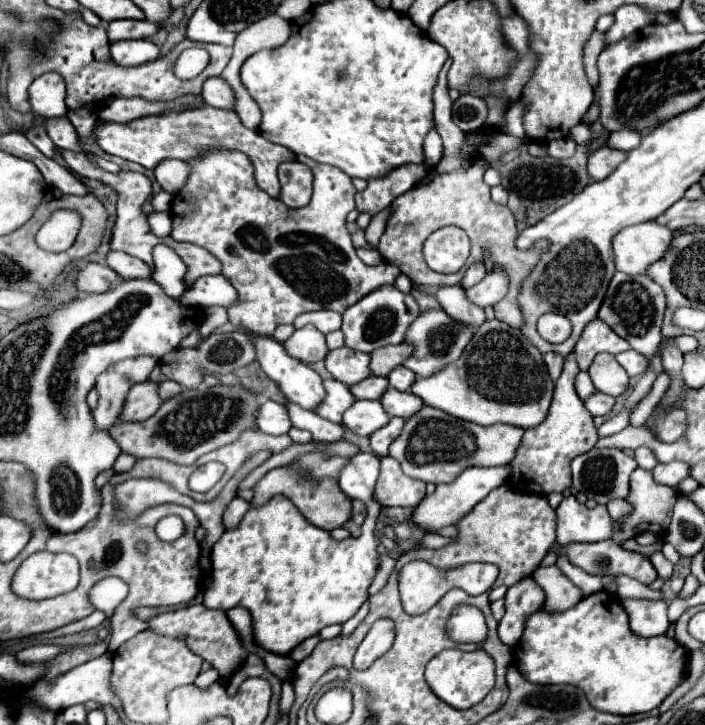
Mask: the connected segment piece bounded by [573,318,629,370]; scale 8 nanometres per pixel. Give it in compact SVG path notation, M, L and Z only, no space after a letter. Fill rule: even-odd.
M595 318L591 320L583 332L581 332L581 338L577 340L575 344L575 358L577 358L577 364L581 370L587 370L593 362L593 358L599 354L599 352L609 352L609 354L619 354L623 350L629 350L629 344L627 340L623 340L621 336L617 336L603 320Z

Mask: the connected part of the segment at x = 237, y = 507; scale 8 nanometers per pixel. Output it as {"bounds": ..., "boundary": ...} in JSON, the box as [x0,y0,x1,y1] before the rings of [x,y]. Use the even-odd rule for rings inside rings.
{"bounds":[223,496,250,530],"boundary":[[[236,496],[227,506],[223,514],[223,524],[225,529],[229,530],[235,528],[242,520],[249,509],[249,506],[250,502]]]}

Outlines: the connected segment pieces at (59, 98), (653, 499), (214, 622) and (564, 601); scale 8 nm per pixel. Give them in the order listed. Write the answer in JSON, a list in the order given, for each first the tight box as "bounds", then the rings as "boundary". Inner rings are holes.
[{"bounds":[29,72,69,118],"boundary":[[[55,72],[39,76],[29,88],[29,98],[33,104],[33,112],[43,118],[63,116],[69,110],[65,106],[65,82]]]},{"bounds":[611,468,677,544],"boundary":[[[637,468],[637,470],[631,474],[629,496],[625,498],[625,502],[629,502],[629,504],[633,506],[633,510],[631,510],[627,516],[623,516],[623,518],[613,520],[611,540],[617,542],[617,544],[623,544],[625,540],[635,538],[635,536],[641,534],[641,532],[651,532],[651,534],[663,536],[665,530],[667,530],[669,524],[671,524],[673,506],[675,506],[675,502],[677,502],[677,490],[673,490],[673,488],[669,488],[669,486],[657,484],[657,482],[653,480],[651,472]]]},{"bounds":[149,604,247,678],"boundary":[[[191,604],[191,606],[183,606],[179,610],[169,610],[169,612],[157,614],[149,620],[149,630],[157,632],[161,636],[171,636],[171,638],[185,640],[187,646],[197,656],[207,660],[213,668],[217,668],[223,678],[231,676],[243,664],[243,660],[247,656],[235,628],[227,620],[225,612],[223,610],[209,610],[203,604]]]},{"bounds":[533,564,583,612],"boundary":[[[555,564],[549,568],[537,568],[533,578],[545,590],[545,606],[553,612],[567,610],[583,598],[581,588],[575,586]]]}]

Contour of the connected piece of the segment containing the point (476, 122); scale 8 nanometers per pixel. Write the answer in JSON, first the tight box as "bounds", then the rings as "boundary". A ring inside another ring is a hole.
{"bounds":[453,94,489,134],"boundary":[[[461,94],[453,102],[453,122],[467,134],[479,132],[487,120],[489,108],[485,100],[473,96],[473,94]]]}

